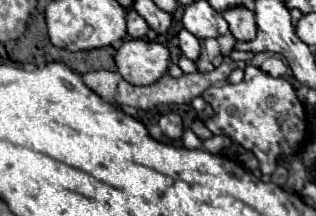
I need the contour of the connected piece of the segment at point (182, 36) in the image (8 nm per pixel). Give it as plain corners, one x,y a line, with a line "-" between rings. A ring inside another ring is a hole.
181,30
181,32
179,32
179,48
181,48
181,52
183,52
189,60
193,60
193,62
199,60
201,44
199,44
199,40
197,40
191,32
187,32
187,30

